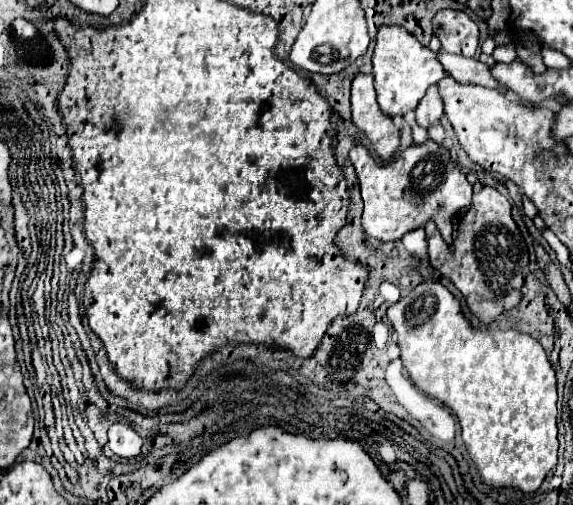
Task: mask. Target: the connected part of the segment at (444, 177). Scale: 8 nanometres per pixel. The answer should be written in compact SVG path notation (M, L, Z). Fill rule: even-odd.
M426 140L424 144L412 144L402 150L390 162L374 162L368 148L358 144L350 150L350 160L360 180L364 200L362 228L368 236L392 242L414 228L422 228L428 220L434 220L442 238L450 244L452 216L470 204L472 184L466 180L460 166L454 164L448 148Z

